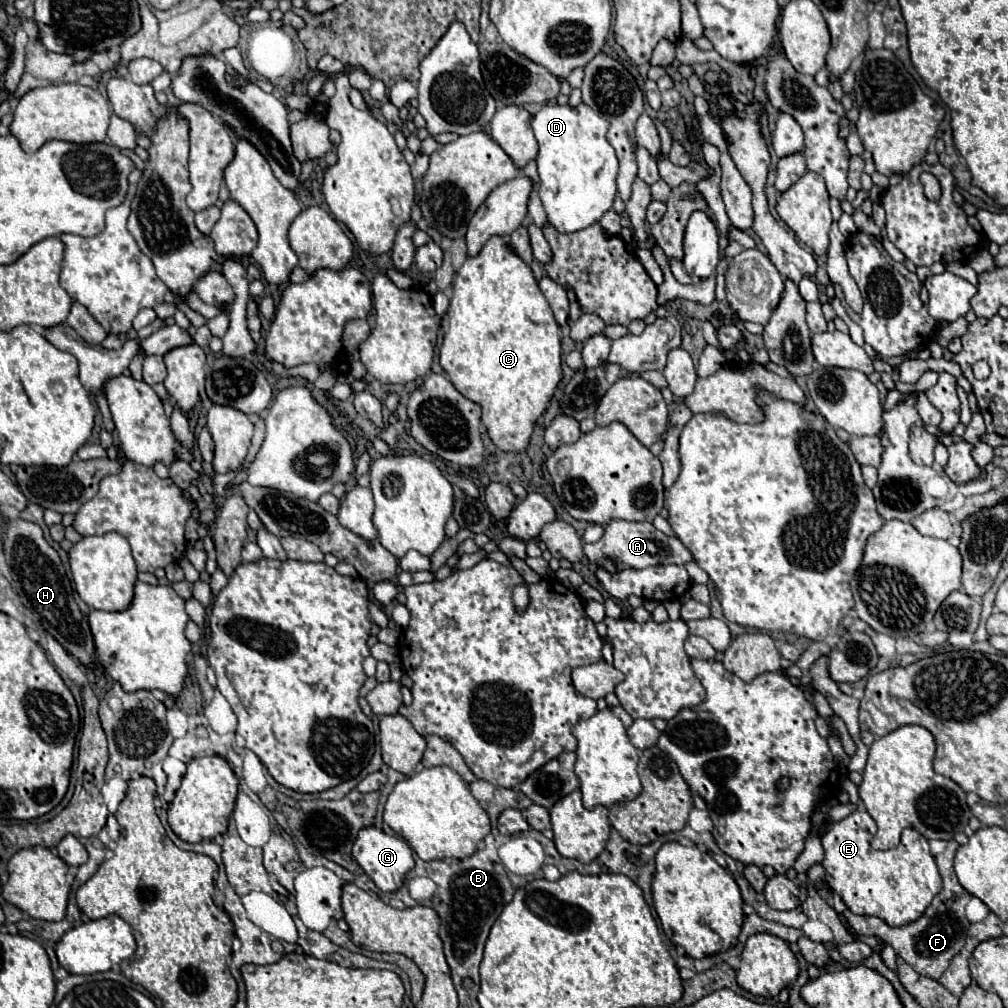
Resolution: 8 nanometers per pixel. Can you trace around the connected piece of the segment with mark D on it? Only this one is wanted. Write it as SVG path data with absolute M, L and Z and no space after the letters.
M548 104L534 114L532 128L540 144L536 158L540 174L538 196L548 214L548 222L564 234L596 224L612 208L616 196L618 160L606 140L608 122L586 104L578 104L576 108Z

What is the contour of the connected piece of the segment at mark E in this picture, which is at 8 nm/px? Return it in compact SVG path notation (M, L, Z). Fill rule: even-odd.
M854 810L844 820L828 826L822 836L822 866L826 868L826 882L836 894L840 894L850 912L876 916L888 926L910 924L924 914L942 888L934 856L930 854L924 836L912 828L902 832L902 840L896 848L884 852L870 846L874 832L876 826L866 810Z

